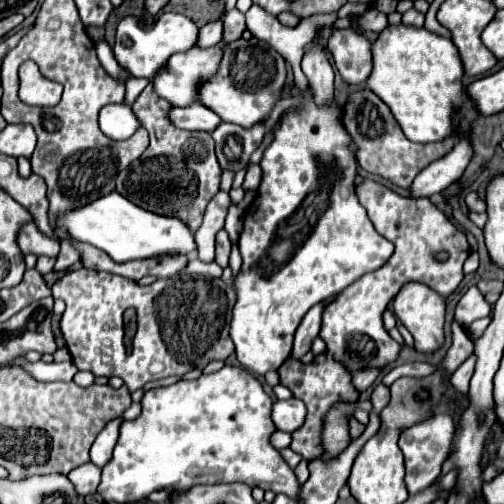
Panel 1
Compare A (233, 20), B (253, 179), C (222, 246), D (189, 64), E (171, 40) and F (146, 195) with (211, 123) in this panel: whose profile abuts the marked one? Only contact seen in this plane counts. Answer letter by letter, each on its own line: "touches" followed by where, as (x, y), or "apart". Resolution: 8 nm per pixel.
A: apart
B: apart
C: apart
D: touches (184, 106)
E: apart
F: touches (184, 129)

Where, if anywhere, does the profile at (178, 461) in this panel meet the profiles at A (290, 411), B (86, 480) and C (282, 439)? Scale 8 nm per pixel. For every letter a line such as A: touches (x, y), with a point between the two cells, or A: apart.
A: touches (271, 417)
B: touches (100, 481)
C: touches (270, 442)

